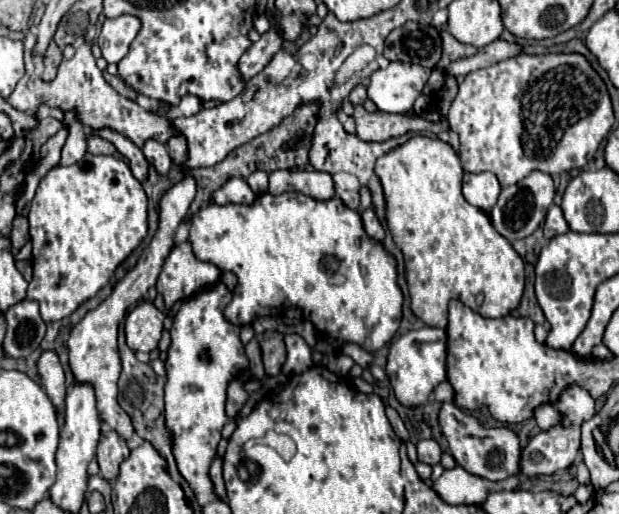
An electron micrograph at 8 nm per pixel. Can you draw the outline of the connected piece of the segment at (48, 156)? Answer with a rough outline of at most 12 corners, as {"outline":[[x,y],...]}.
{"outline":[[74,110],[64,113],[63,127],[42,147],[27,173],[16,216],[31,204],[40,179],[57,166]]}

